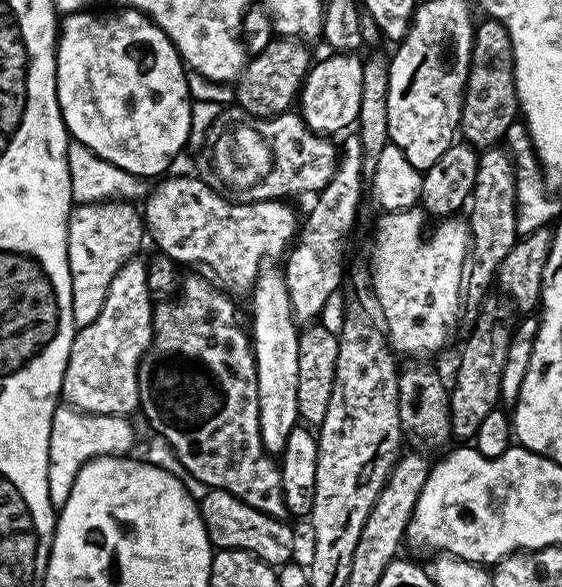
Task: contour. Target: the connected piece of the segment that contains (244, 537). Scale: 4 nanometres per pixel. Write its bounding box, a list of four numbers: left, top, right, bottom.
[199,489,295,567]

